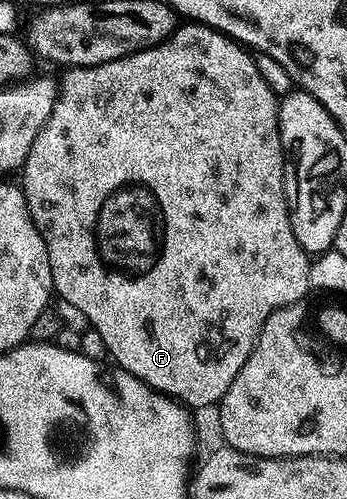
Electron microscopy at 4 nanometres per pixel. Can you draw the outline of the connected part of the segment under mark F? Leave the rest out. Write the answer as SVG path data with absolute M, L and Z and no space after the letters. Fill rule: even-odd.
M198 23L180 24L172 37L166 37L162 43L149 47L145 51L137 51L133 55L125 55L121 59L113 59L109 63L101 63L100 65L71 67L64 73L67 74L64 75L63 81L61 77L59 98L55 101L55 107L49 115L41 135L33 143L21 170L21 176L23 176L21 188L27 200L29 213L41 235L41 239L45 243L45 251L49 255L52 290L57 294L58 300L73 303L84 313L90 328L95 329L97 335L101 335L101 340L105 342L108 358L112 362L115 360L114 364L118 368L124 369L126 373L137 379L141 379L156 393L163 393L164 396L171 398L173 401L178 401L184 407L195 410L207 409L210 405L211 408L218 406L225 395L225 391L229 391L229 383L233 383L233 379L237 379L237 371L241 371L241 367L245 367L245 359L249 359L265 319L269 319L269 315L273 315L273 311L277 311L281 307L304 300L308 296L307 291L309 292L312 288L310 283L312 262L309 260L309 254L301 247L301 243L297 243L297 235L293 235L291 210L287 207L287 167L283 152L283 140L279 134L280 98L275 95L265 79L261 77L255 57L244 46L233 40L232 37L226 37L224 33L217 32L216 29Z

